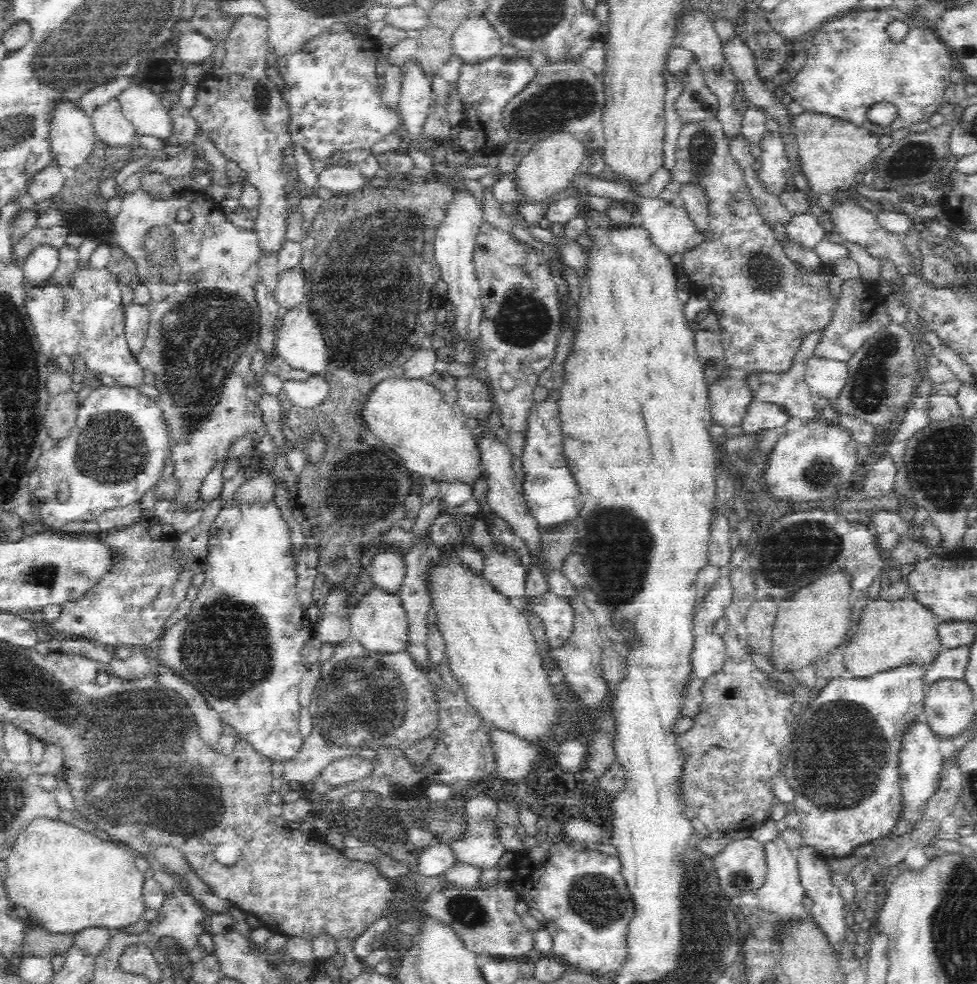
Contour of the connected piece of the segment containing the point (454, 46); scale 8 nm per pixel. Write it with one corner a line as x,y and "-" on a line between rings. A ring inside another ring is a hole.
485,17
466,18
451,36
451,53
460,58
462,65
477,64
501,55
502,46
501,38

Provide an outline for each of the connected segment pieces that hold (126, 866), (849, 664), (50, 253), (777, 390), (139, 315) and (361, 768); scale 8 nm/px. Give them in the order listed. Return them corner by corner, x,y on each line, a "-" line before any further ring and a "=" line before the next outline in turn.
38,818
33,821
28,827
24,828
24,832
18,833
16,842
11,846
12,853
6,859
7,868
4,874
4,883
8,898
16,907
22,907
28,913
27,918
33,920
34,923
45,928
52,934
71,934
75,935
85,928
105,928
111,932
113,930
120,930
126,926
132,926
143,918
145,913
145,902
142,896
142,886
144,882
143,874
137,869
135,865
136,853
127,846
116,845
107,841
101,834
94,834
91,831
84,831
78,827
71,826
60,820
51,820
48,818
=
910,592
897,601
868,597
858,620
858,629
848,638
842,651
844,666
854,678
866,678
900,666
917,666
925,670
944,649
937,635
939,623
929,610
911,597
=
48,245
38,246
23,265
23,276
28,282
28,288
50,285
58,266
58,249
=
814,330
814,332
810,332
810,334
804,338
804,343
796,353
792,368
788,370
788,372
782,374
758,374
758,376
747,378
753,390
754,400
776,405
780,407
788,417
798,418
798,420
802,420
804,423
821,420
818,406
816,406
816,398
812,395
810,387
806,384
803,376
808,360
814,356
816,346
821,342
822,334
823,330
=
132,304
125,312
124,337
132,356
138,356
144,348
149,324
149,306
=
345,756
344,758
334,759
313,781
314,791
318,794
324,794
332,788
364,779
368,772
367,759
358,756

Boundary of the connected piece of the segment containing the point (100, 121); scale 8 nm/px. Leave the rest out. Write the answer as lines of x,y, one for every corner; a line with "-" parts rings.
116,99
100,106
92,114
91,123
96,141
100,144
112,148
126,148
136,144
138,134
122,114

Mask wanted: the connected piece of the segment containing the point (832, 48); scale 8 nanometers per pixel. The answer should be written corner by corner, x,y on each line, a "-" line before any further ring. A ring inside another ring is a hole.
893,6
886,10
864,10
864,12
856,10
832,19
818,29
814,44
805,49
805,66
785,91
806,112
844,119
856,126
864,127
881,139
887,139
891,132
898,128
928,121
938,112
938,106
943,102
942,96
944,96
944,90
950,86
950,72
955,68
956,61
952,54
948,54
949,48
940,40
931,26
918,26
918,24
920,24
919,20
898,12
-
892,22
904,22
909,26
909,33
900,42
892,40
892,36
886,30
-
880,102
888,102
898,110
896,119
886,127
874,124
868,117
870,108

